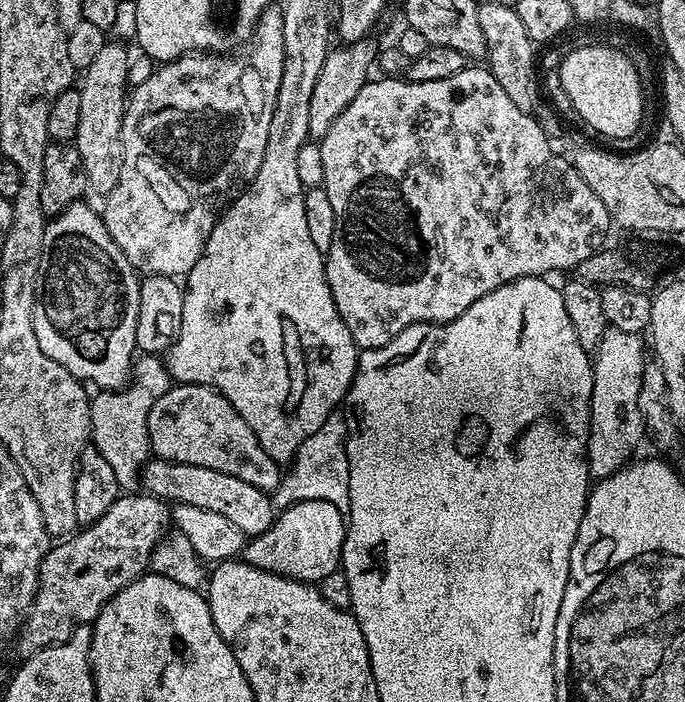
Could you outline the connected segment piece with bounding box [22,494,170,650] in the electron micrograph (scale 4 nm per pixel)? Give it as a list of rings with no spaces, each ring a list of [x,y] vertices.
[[[121,494],[102,518],[49,547],[36,597],[22,620],[28,650],[47,648],[70,638],[78,626],[92,624],[105,602],[149,571],[154,546],[169,527],[170,508],[157,496],[136,495]]]

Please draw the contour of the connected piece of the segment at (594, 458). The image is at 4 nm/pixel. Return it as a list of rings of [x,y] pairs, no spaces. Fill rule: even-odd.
[[[608,330],[604,337],[601,338],[601,342],[598,348],[594,352],[594,359],[592,361],[592,377],[594,378],[594,386],[592,387],[592,417],[590,418],[590,430],[588,431],[588,471],[597,481],[606,479],[610,474],[619,472],[625,464],[629,463],[633,459],[636,447],[640,444],[640,439],[646,435],[646,427],[644,422],[644,415],[640,408],[640,394],[642,391],[642,385],[640,385],[640,375],[644,372],[644,348],[646,352],[646,344],[640,336],[634,334],[626,334],[625,332],[617,332],[615,330]]]

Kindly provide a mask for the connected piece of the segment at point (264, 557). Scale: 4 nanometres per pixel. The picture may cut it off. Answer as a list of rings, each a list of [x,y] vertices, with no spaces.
[[[317,500],[291,504],[277,515],[271,528],[245,543],[242,559],[245,564],[258,566],[258,570],[316,586],[320,580],[340,568],[340,551],[344,545],[345,531],[346,516],[338,510],[338,506]]]

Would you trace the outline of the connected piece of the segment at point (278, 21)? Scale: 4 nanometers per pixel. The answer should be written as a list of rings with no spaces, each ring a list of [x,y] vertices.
[[[279,7],[267,8],[256,24],[252,34],[250,48],[252,56],[236,56],[240,54],[189,54],[179,56],[177,60],[161,63],[157,72],[152,72],[140,85],[131,89],[124,110],[124,121],[120,131],[120,141],[124,147],[122,154],[122,174],[118,178],[118,186],[107,193],[108,200],[102,207],[102,215],[106,230],[110,230],[110,238],[118,242],[122,254],[132,263],[133,268],[140,274],[153,276],[171,276],[173,278],[187,277],[188,271],[198,262],[204,253],[206,242],[214,230],[221,212],[247,188],[248,184],[258,174],[262,166],[262,158],[266,154],[266,142],[270,134],[270,118],[274,118],[274,106],[278,98],[278,86],[282,82],[282,62],[284,61],[284,47],[282,46],[282,18],[283,11]]]

